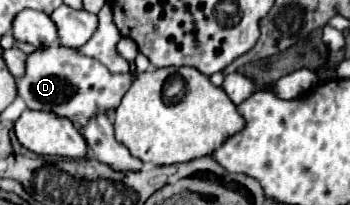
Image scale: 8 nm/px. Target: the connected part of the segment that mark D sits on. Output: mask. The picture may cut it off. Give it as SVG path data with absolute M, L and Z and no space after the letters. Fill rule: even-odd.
M48 47L28 55L26 75L16 81L18 97L26 101L30 109L50 109L62 117L74 121L80 129L96 113L106 113L110 107L118 107L124 93L130 89L136 73L114 75L96 59L80 55L70 47Z

